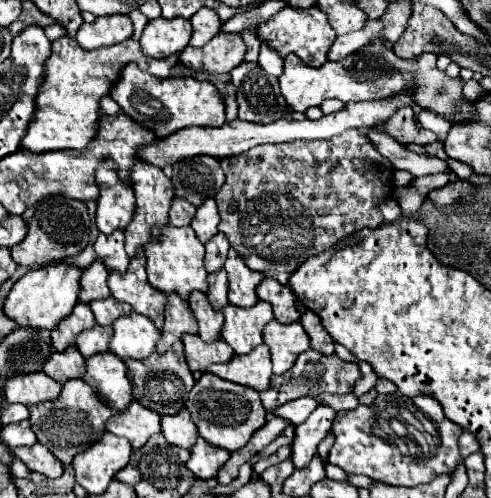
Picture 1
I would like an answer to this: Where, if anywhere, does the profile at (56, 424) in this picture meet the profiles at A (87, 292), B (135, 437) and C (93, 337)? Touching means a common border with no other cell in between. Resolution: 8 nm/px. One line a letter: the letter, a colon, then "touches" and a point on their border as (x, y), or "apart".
A: apart
B: touches (108, 419)
C: apart

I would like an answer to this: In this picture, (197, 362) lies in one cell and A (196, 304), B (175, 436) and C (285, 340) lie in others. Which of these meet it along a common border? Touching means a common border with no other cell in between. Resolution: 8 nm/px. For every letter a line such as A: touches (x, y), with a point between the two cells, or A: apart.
A: touches (207, 341)
B: apart
C: apart

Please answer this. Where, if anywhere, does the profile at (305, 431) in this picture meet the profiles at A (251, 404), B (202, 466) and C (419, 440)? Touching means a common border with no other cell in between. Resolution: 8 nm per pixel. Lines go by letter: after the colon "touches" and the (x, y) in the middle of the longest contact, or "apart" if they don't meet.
A: apart
B: apart
C: touches (333, 421)

